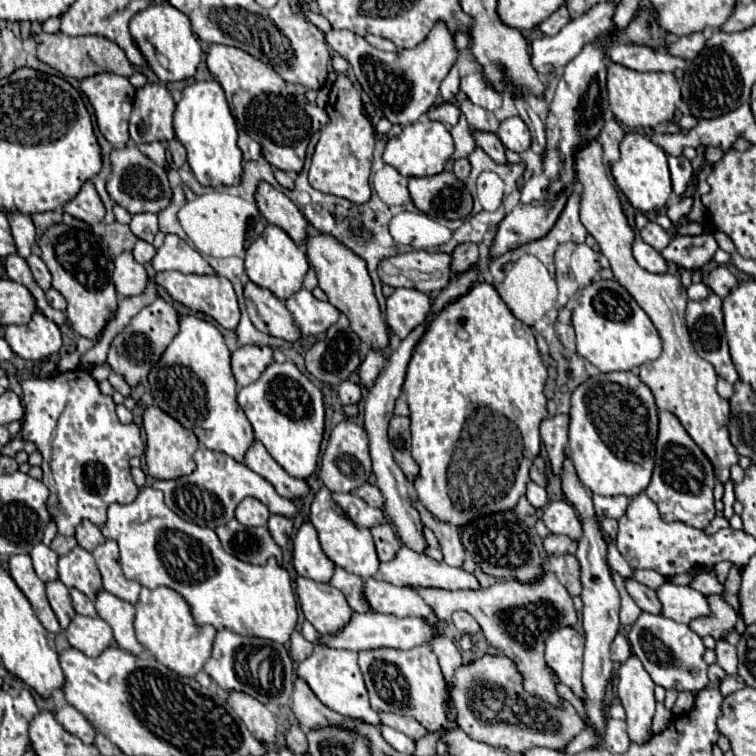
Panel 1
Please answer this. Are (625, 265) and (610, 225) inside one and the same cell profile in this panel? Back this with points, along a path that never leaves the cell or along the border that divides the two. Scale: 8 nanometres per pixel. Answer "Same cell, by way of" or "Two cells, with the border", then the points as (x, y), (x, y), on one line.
Same cell, by way of (617, 257)

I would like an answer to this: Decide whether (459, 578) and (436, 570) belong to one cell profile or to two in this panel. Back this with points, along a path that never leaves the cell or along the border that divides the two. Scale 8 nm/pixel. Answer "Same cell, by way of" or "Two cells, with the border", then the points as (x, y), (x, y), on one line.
Same cell, by way of (447, 575)

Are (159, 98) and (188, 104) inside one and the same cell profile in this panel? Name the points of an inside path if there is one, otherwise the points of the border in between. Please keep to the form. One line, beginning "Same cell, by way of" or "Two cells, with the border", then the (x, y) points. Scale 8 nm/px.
Two cells, with the border (175, 138), (175, 132), (173, 127), (173, 113), (175, 113), (176, 104)

